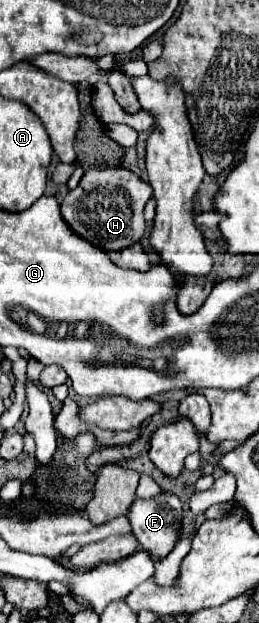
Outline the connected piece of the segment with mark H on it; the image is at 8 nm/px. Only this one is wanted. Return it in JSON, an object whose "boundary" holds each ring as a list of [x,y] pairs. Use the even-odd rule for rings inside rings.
{"boundary":[[[128,168],[122,170],[86,170],[78,188],[70,190],[62,204],[60,212],[64,222],[72,228],[74,234],[86,242],[98,246],[104,252],[124,250],[136,244],[144,234],[144,204],[152,198],[152,186],[142,182]]]}

